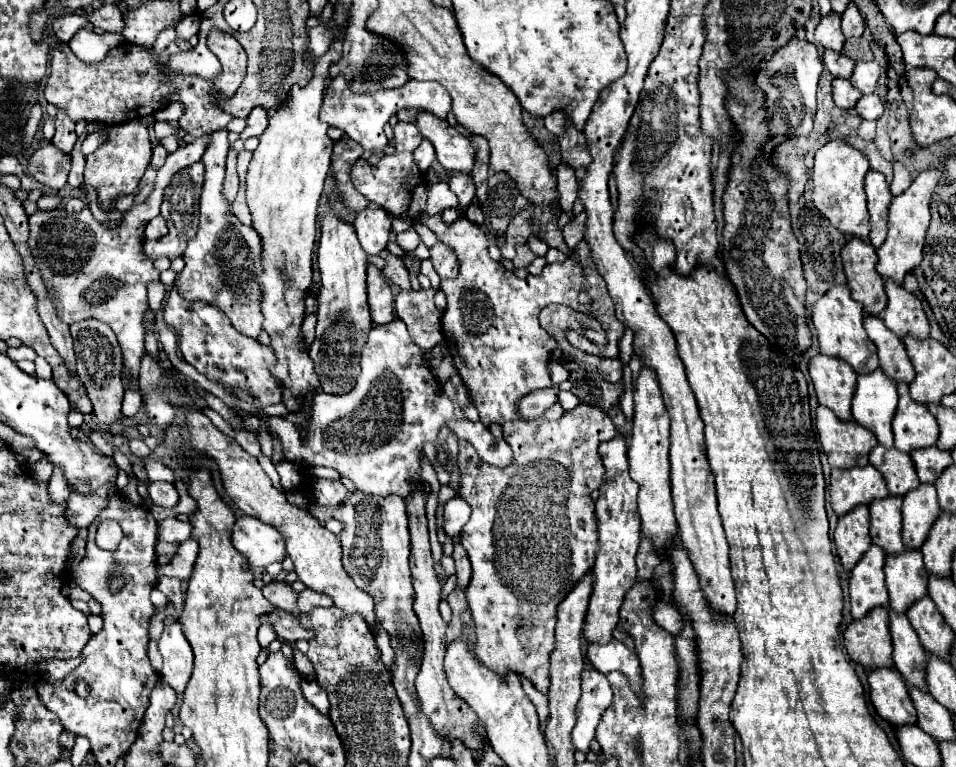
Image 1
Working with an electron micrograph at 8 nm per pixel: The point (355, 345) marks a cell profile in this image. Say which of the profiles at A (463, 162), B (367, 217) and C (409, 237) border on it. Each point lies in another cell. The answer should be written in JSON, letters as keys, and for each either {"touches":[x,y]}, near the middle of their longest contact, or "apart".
{"A":"apart","B":{"touches":[359,239]},"C":"apart"}

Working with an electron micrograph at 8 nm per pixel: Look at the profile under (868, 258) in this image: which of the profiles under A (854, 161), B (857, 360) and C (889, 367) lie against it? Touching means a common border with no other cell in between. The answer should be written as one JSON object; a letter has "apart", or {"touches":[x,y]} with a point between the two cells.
{"A":{"touches":[858,237]},"B":{"touches":[854,299]},"C":{"touches":[873,315]}}

